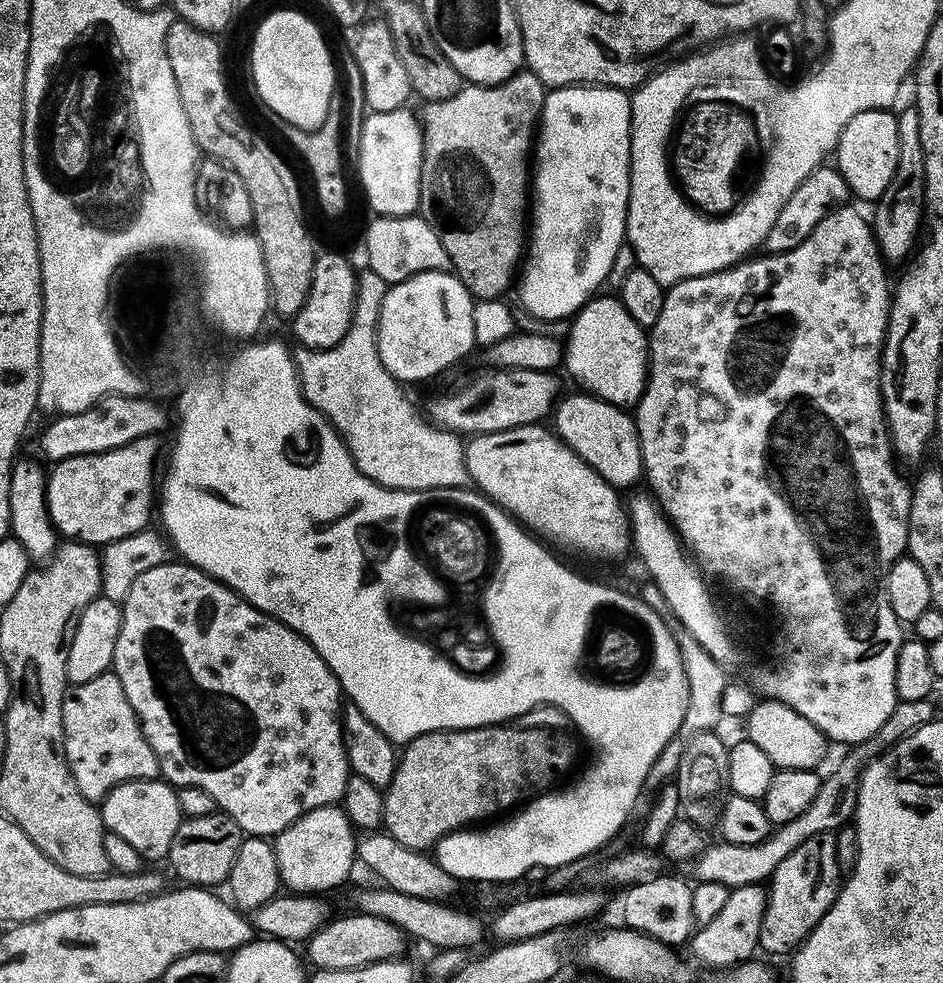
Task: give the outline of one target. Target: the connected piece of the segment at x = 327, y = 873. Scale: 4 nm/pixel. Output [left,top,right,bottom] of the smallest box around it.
[274,807,357,894]

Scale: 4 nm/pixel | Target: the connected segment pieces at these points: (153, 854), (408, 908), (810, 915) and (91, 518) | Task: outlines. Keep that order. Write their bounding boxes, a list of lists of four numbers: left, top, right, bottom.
[[99,779,182,861],[352,886,486,950],[760,833,842,956],[46,435,160,546]]

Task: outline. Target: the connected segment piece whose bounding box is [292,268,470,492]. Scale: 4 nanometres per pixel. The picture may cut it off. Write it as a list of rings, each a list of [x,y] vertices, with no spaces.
[[[369,268],[357,273],[357,290],[354,314],[350,329],[342,342],[332,348],[316,349],[297,345],[293,349],[293,360],[304,399],[318,409],[333,428],[344,439],[348,453],[354,458],[358,470],[366,474],[375,484],[384,488],[395,488],[398,492],[424,492],[427,488],[463,488],[469,483],[468,467],[464,461],[465,441],[457,433],[429,422],[412,409],[410,401],[404,397],[401,385],[382,366],[377,352],[377,319],[380,317],[381,303],[387,292],[385,280]]]

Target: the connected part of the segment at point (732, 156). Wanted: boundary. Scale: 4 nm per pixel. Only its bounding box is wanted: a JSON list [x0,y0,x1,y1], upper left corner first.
[670,98,756,216]

